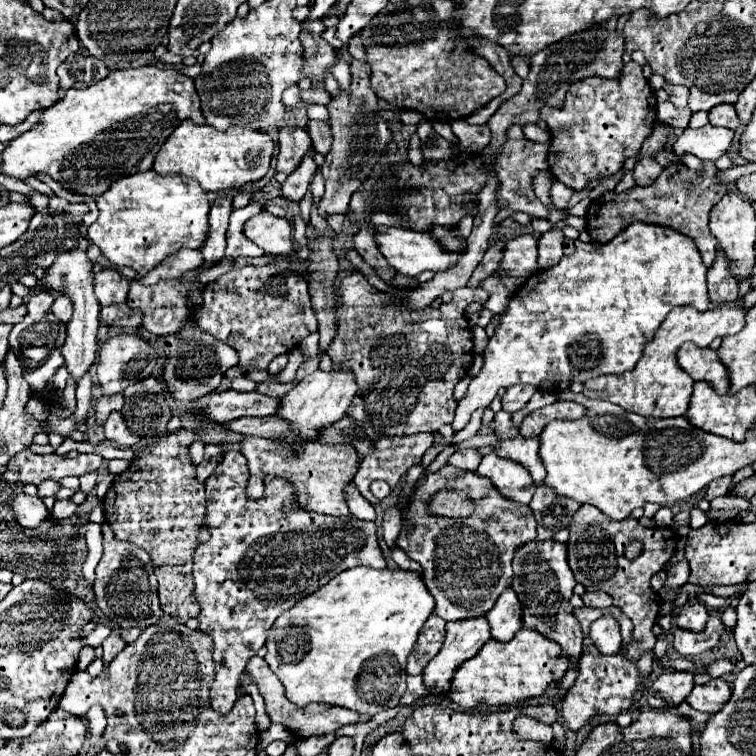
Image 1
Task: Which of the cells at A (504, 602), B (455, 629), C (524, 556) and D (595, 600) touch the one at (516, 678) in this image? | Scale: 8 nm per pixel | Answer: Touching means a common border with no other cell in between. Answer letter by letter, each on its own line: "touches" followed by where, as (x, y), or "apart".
A: touches (508, 640)
B: touches (463, 663)
C: touches (558, 644)
D: apart

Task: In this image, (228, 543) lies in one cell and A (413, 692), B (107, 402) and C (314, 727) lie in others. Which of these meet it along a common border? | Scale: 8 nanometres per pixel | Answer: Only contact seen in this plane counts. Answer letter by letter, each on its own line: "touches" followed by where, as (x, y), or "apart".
A: apart
B: apart
C: touches (249, 660)

